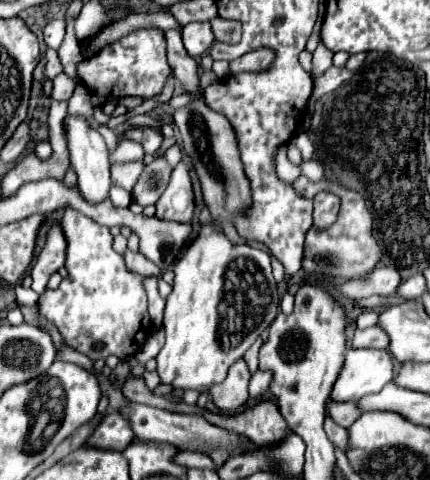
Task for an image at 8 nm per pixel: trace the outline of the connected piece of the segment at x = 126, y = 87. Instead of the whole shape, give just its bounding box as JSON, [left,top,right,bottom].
[76,28,170,98]

